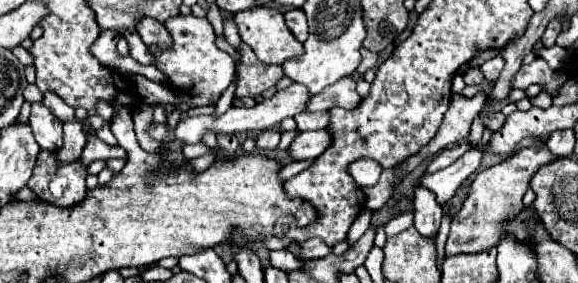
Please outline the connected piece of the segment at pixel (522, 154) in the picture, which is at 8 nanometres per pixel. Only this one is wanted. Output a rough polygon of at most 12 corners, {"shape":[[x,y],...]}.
{"shape":[[546,146],[522,148],[480,172],[450,224],[446,256],[482,252],[540,166]]}

